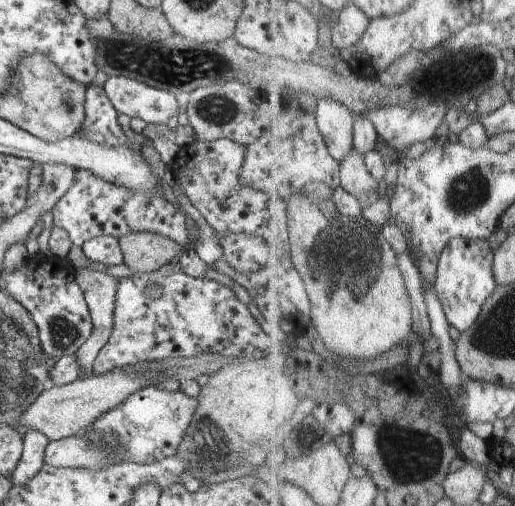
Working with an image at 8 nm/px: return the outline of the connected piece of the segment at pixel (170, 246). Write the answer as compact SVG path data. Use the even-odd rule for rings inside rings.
M139 231L139 233L125 235L118 241L125 265L137 275L159 271L163 269L163 265L169 265L167 267L169 271L183 271L181 255L186 247L177 244L169 237Z

